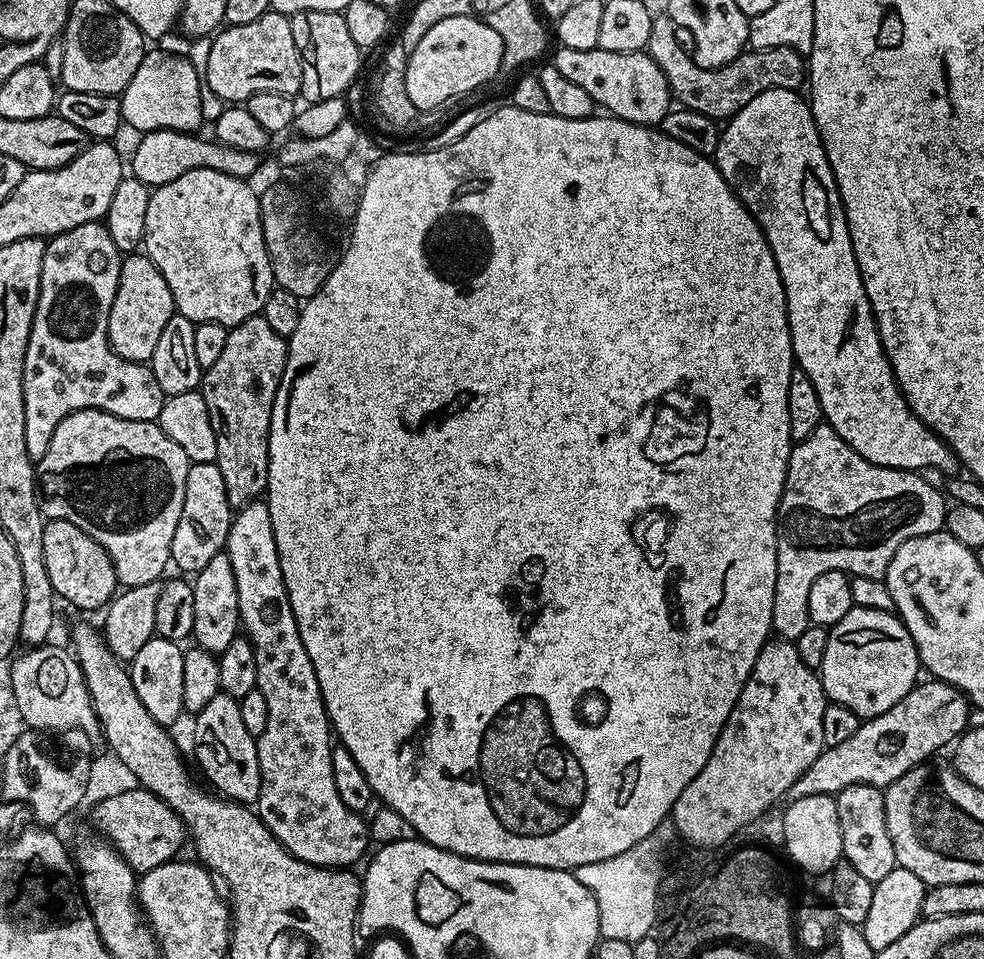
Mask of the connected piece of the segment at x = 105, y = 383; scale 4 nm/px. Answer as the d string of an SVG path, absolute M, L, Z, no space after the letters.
M104 222L74 226L51 237L44 245L40 293L24 355L26 450L34 462L46 455L58 422L72 412L97 408L127 420L156 422L160 419L166 397L151 367L114 354L108 341L110 306L114 306L114 294L118 290L121 259L122 253L114 246L114 238L110 238L108 225Z

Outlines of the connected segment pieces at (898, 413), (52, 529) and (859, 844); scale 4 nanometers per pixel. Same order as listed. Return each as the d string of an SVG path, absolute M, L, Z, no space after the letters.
M771 88L746 102L746 106L742 106L742 110L734 113L723 125L714 157L722 178L726 178L737 198L756 219L774 254L786 294L795 363L807 374L810 382L814 382L826 423L852 449L862 454L862 458L887 468L925 470L932 467L947 474L955 473L958 461L952 449L913 414L896 385L896 375L884 353L872 307L866 298L840 191L826 158L820 131L812 117L812 105L800 95L799 91Z
M48 520L42 534L42 550L46 550L46 574L50 574L52 591L76 608L100 608L117 595L118 581L108 551L93 536L78 530L74 522Z
M855 784L836 795L838 822L842 826L843 859L858 874L873 882L886 878L898 865L894 854L894 842L890 842L890 830L886 830L884 793L873 784Z

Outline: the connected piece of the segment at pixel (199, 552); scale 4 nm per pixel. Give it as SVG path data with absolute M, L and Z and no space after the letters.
M189 463L186 474L186 498L182 502L182 518L178 518L178 530L174 530L174 542L172 543L171 563L176 564L184 572L195 574L214 558L214 554L225 551L232 525L234 509L226 498L226 481L222 478L222 470L217 464Z

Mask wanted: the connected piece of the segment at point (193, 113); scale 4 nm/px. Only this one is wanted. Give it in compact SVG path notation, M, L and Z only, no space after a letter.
M149 49L135 71L134 78L121 92L121 119L123 123L134 126L140 134L153 132L154 129L193 133L204 122L201 114L201 83L199 69L195 68L191 59Z

